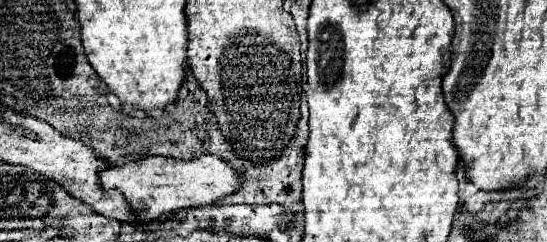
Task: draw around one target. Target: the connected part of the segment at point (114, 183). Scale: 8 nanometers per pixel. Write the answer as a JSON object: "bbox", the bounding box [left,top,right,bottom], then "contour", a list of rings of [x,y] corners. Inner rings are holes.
{"bbox":[98,155,240,221],"contour":[[[202,155],[192,161],[172,157],[146,157],[140,161],[124,163],[120,167],[110,165],[98,171],[98,177],[104,191],[116,189],[126,197],[126,203],[138,221],[154,221],[178,209],[210,205],[216,199],[234,193],[240,185],[236,171],[216,155]]]}

